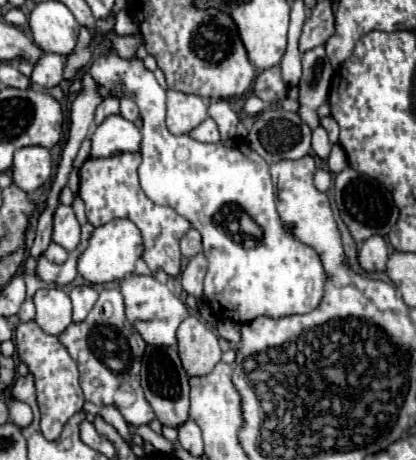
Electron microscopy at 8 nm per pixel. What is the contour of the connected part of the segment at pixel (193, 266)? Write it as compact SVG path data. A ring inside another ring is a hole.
M198 254L196 258L192 258L186 266L186 270L182 272L182 286L188 294L196 296L198 302L202 302L202 282L206 276L206 268L208 268L208 260L204 258L204 254Z

